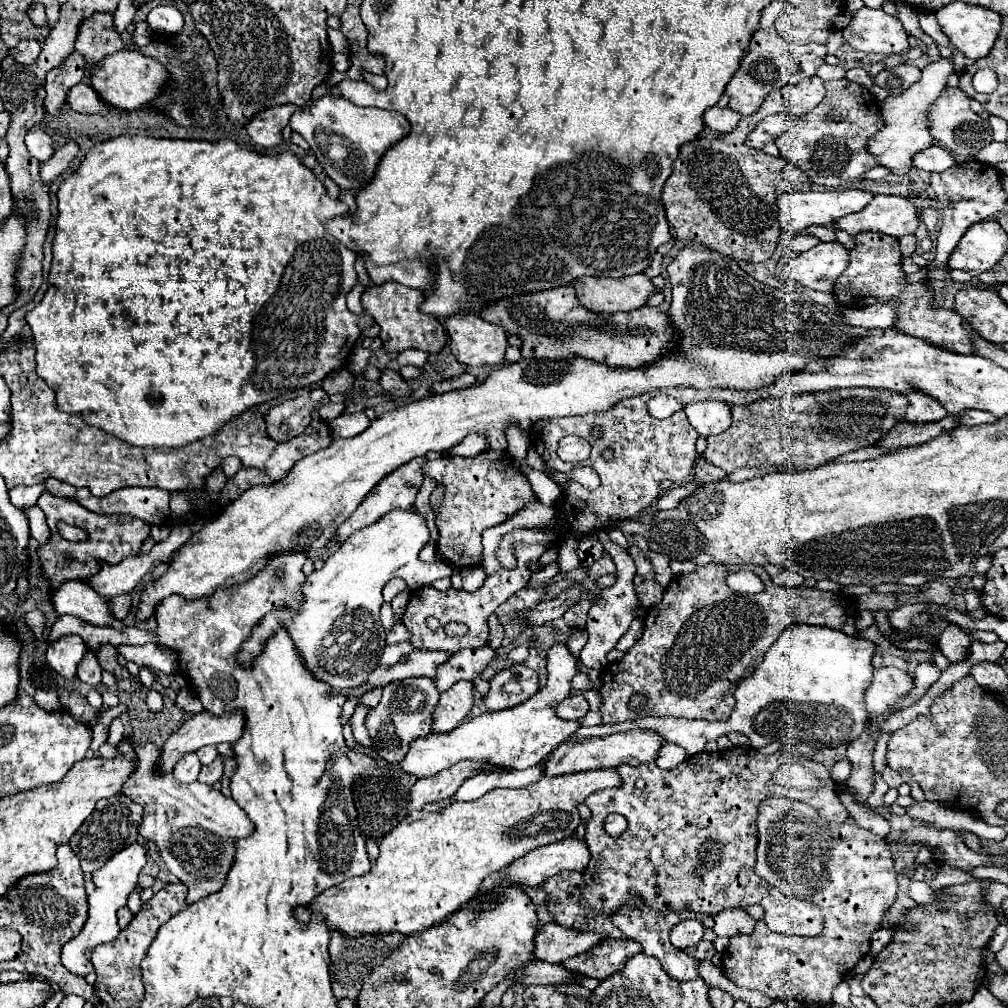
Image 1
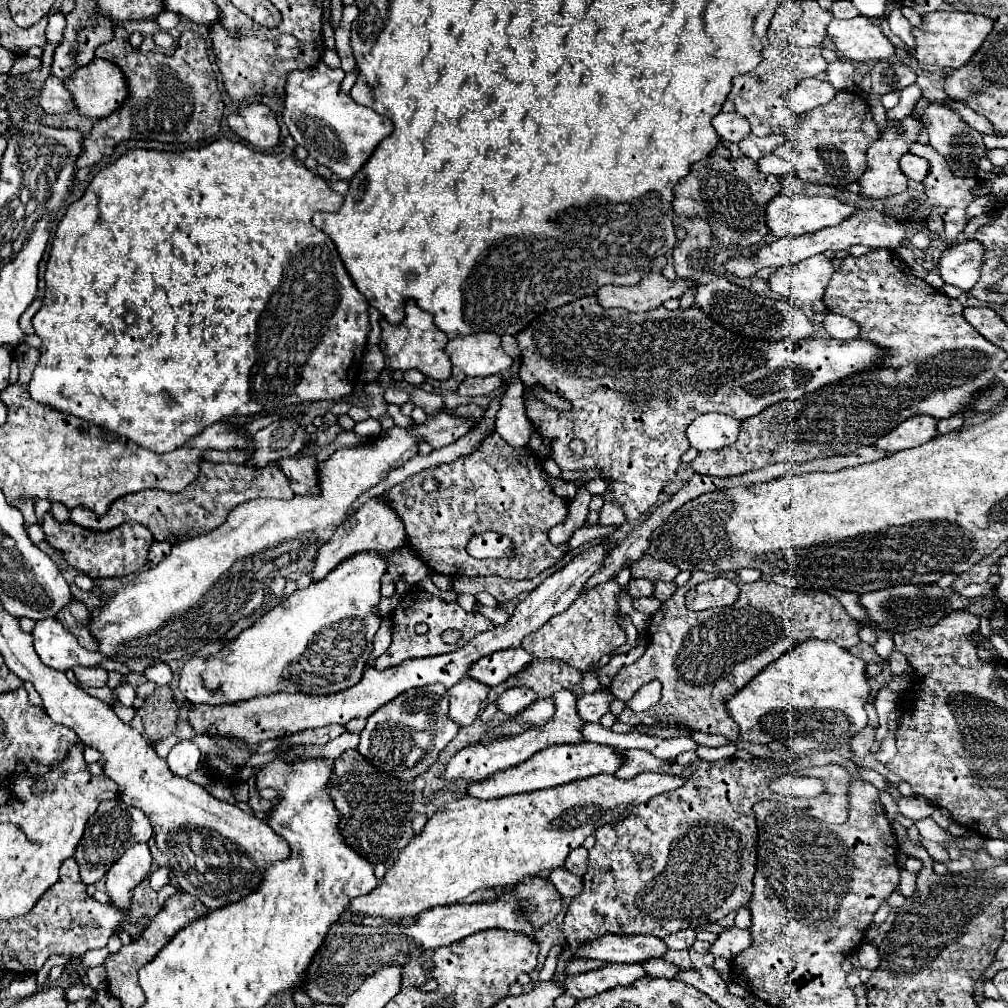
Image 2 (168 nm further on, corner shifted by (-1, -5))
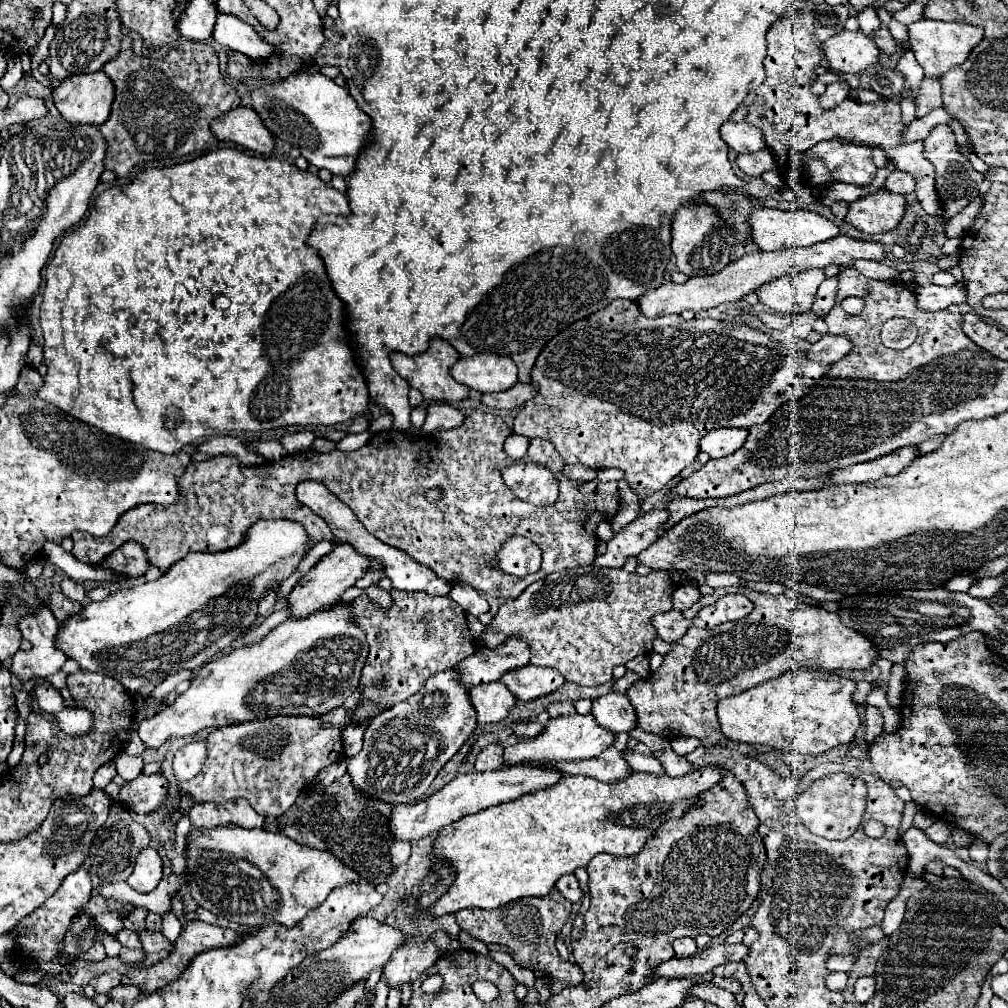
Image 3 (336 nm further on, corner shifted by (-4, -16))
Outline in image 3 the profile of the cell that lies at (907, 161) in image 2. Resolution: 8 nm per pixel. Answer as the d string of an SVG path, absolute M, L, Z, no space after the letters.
M893 170L893 172L887 176L883 188L889 190L889 192L893 192L893 194L911 194L911 192L915 190L915 184L913 184L913 178L911 178L907 172L897 172L897 170Z

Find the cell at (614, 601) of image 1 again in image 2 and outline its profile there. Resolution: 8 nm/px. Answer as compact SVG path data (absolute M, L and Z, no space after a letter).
M638 597L638 599L632 601L632 607L634 607L636 611L646 613L646 615L656 613L661 605L662 603L653 597Z

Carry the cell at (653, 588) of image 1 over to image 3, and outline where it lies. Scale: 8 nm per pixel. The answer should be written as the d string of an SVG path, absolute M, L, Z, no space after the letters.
M689 584L679 586L677 592L673 594L673 608L677 608L677 610L687 610L687 608L691 608L695 602L699 602L699 598L701 598L699 588L689 586Z

